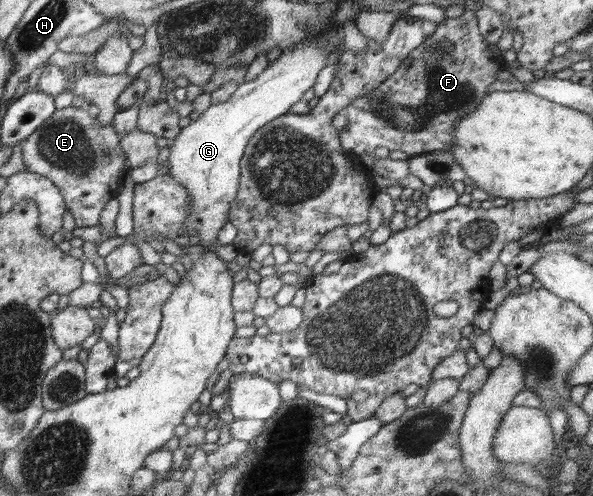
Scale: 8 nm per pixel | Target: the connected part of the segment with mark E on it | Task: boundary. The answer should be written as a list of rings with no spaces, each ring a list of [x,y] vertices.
[[[69,106],[56,110],[21,144],[26,170],[43,174],[59,186],[68,212],[80,228],[99,225],[103,209],[115,203],[127,165],[119,143],[113,125],[90,117],[86,106],[78,109]]]

